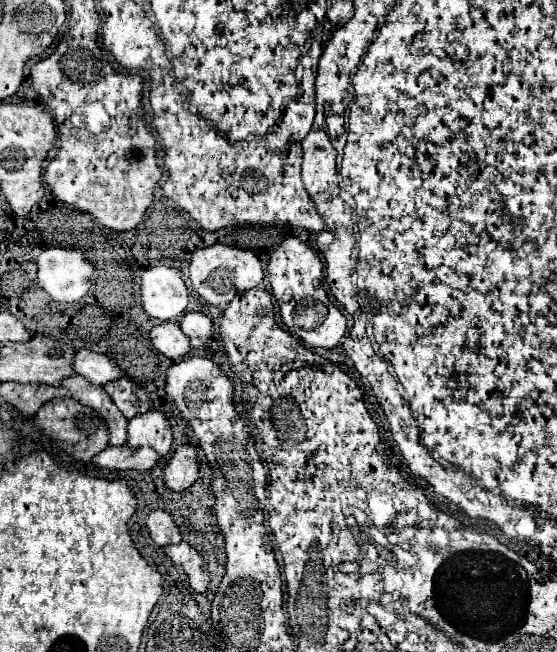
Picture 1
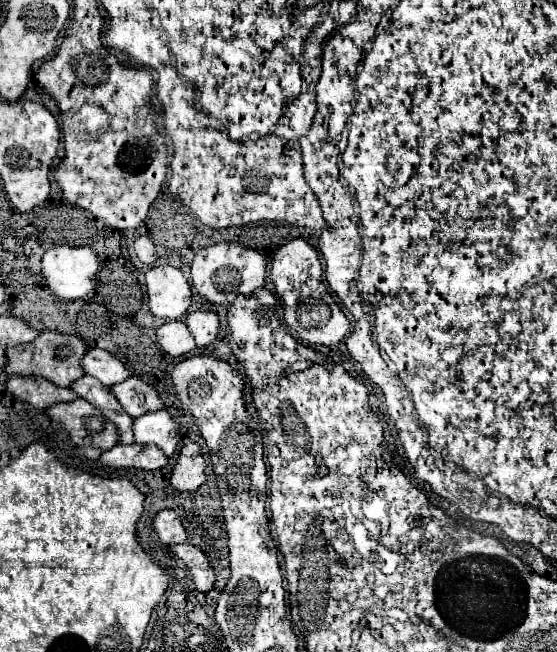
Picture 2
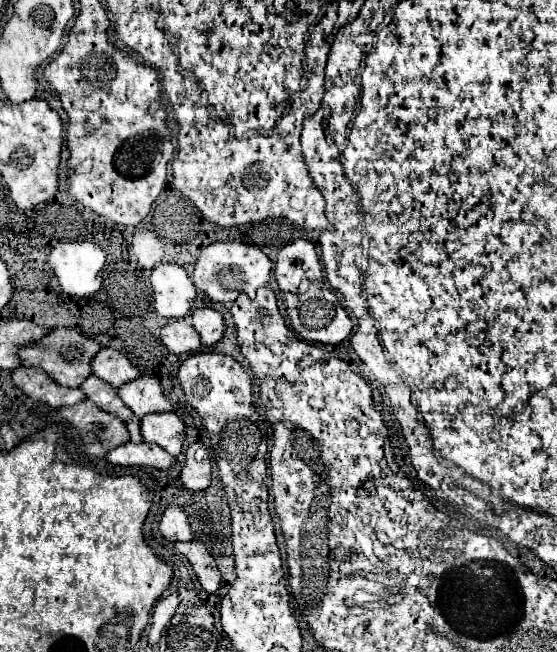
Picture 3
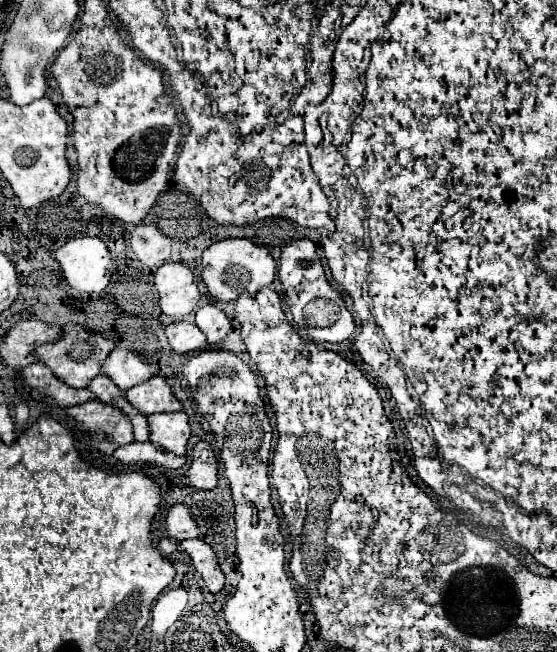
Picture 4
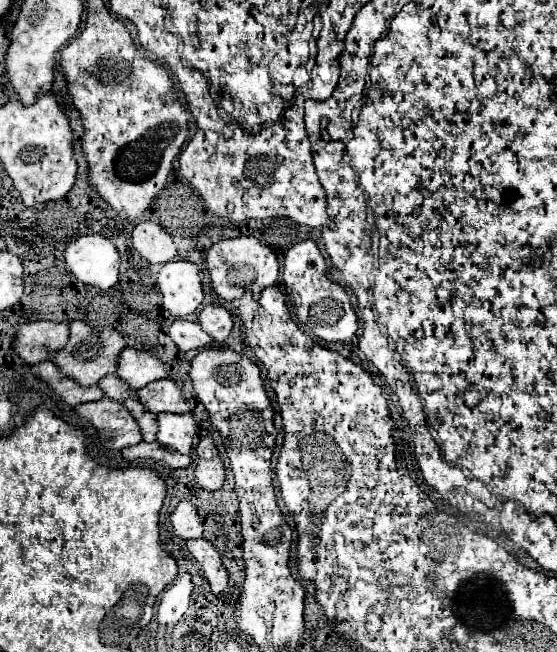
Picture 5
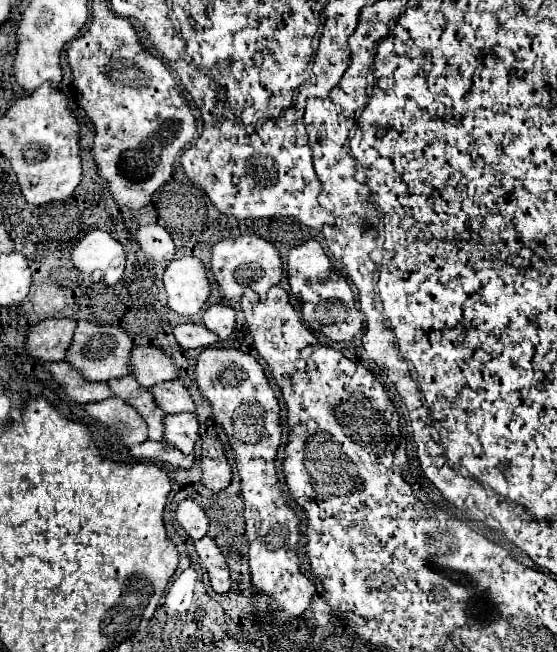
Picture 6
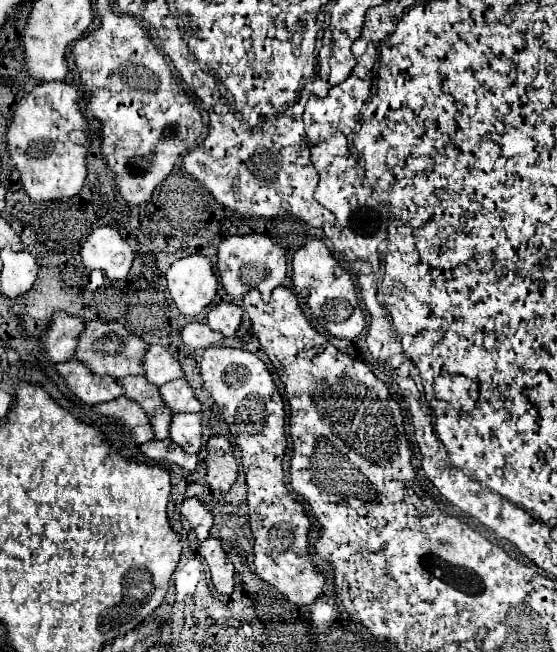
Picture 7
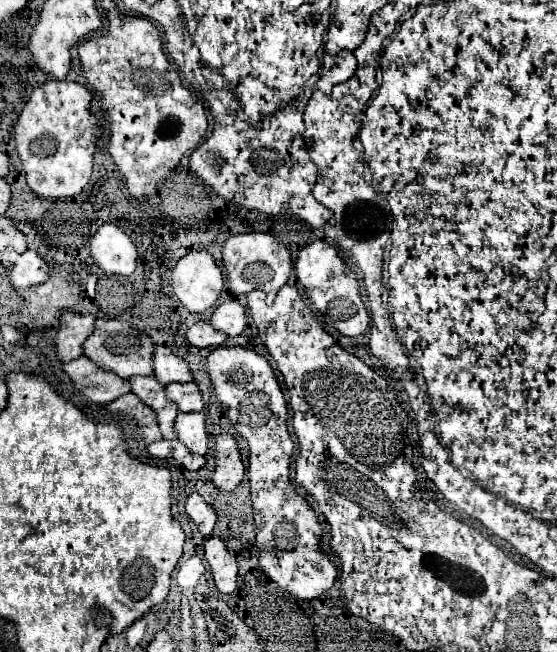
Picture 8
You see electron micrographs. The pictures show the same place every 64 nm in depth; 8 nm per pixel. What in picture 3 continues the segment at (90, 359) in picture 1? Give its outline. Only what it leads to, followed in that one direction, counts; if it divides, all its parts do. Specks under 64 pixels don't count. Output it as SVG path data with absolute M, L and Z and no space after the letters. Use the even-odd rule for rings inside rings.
M102 348L96 354L92 360L92 372L104 382L110 382L114 388L120 388L122 384L128 384L142 376L140 368L134 366L126 354L114 348Z

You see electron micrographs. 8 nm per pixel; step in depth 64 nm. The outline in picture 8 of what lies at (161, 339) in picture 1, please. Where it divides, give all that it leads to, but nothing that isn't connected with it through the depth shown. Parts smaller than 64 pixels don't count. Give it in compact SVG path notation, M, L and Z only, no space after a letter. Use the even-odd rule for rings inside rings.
M196 322L190 330L188 330L188 340L192 346L198 348L218 348L226 342L226 334L220 330L214 330L210 322Z

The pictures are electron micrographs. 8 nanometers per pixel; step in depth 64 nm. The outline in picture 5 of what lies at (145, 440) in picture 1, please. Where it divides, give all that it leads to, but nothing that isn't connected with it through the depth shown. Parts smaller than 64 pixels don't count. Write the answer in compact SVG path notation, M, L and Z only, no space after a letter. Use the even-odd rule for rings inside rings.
M158 414L156 438L182 454L190 454L196 434L196 422L192 414Z

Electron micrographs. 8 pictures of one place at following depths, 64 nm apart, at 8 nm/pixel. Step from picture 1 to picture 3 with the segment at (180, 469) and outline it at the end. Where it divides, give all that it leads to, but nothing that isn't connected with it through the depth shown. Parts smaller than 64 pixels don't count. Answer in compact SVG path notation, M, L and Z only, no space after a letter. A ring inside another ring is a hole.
M202 442L188 446L184 454L184 466L180 472L180 482L188 490L206 490L212 482L212 458Z

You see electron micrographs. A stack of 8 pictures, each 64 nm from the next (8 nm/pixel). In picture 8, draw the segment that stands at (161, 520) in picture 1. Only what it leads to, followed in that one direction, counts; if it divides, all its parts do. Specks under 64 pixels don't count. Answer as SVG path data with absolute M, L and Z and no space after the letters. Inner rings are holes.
M198 492L190 494L186 500L186 514L194 520L194 524L198 526L198 530L208 538L212 534L214 522L216 522L216 514L214 510L204 502L202 496L198 496Z

